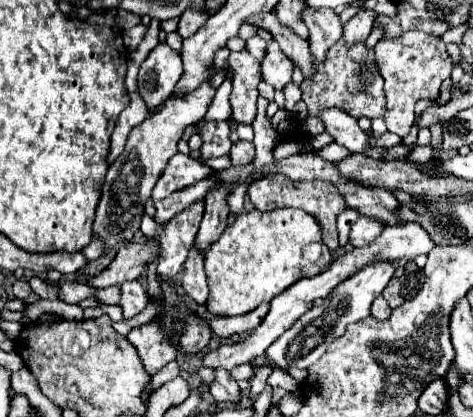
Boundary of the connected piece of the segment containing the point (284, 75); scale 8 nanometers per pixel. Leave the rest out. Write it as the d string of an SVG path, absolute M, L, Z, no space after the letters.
M277 41L267 43L267 57L261 65L263 79L275 89L283 91L293 75L293 61L277 47Z

